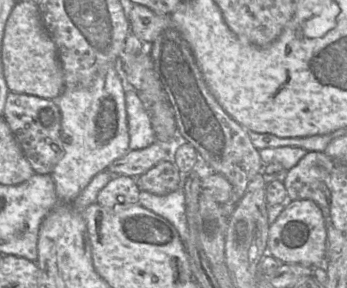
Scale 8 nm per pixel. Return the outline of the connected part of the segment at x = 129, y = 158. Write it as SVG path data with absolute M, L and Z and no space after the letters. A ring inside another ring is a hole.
M156 141L144 149L129 150L124 156L112 162L105 171L112 175L137 178L159 162L170 158L172 158L171 147Z

